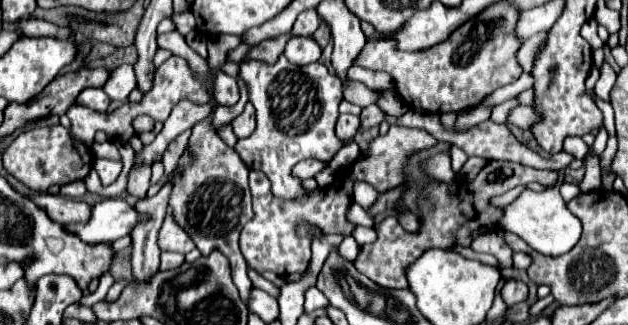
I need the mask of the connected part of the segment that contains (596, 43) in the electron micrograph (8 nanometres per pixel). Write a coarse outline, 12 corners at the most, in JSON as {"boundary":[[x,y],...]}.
{"boundary":[[587,20],[581,36],[593,46],[601,48],[603,40],[597,36],[597,20]]}

